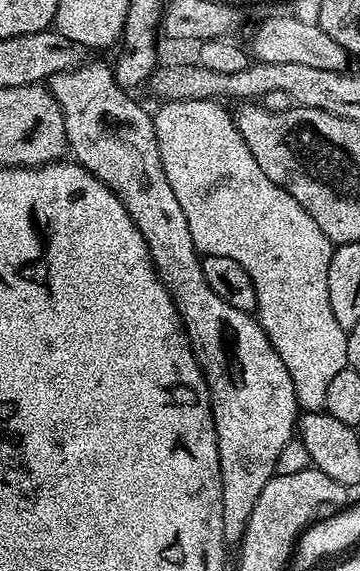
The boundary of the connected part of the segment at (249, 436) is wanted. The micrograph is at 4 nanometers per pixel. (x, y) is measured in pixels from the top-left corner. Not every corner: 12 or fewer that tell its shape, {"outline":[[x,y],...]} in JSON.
{"outline":[[109,63],[51,76],[69,155],[148,246],[210,388],[224,538],[300,415],[251,313],[208,290],[153,115]]}

